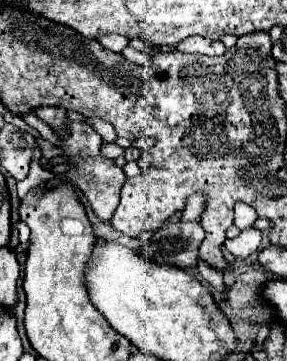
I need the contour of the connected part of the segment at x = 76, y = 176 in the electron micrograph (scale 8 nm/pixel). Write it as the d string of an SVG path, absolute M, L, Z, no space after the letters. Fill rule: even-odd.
M69 122L69 130L71 134L65 138L65 156L69 162L73 162L77 168L69 170L67 174L63 174L63 180L69 182L71 186L75 186L77 190L81 190L85 194L85 198L89 200L89 204L93 206L95 216L99 216L101 220L111 220L113 212L119 206L119 192L121 186L125 184L127 176L121 168L115 166L113 160L103 158L99 148L101 148L101 136L93 130L93 126L89 124L79 124L79 122Z

